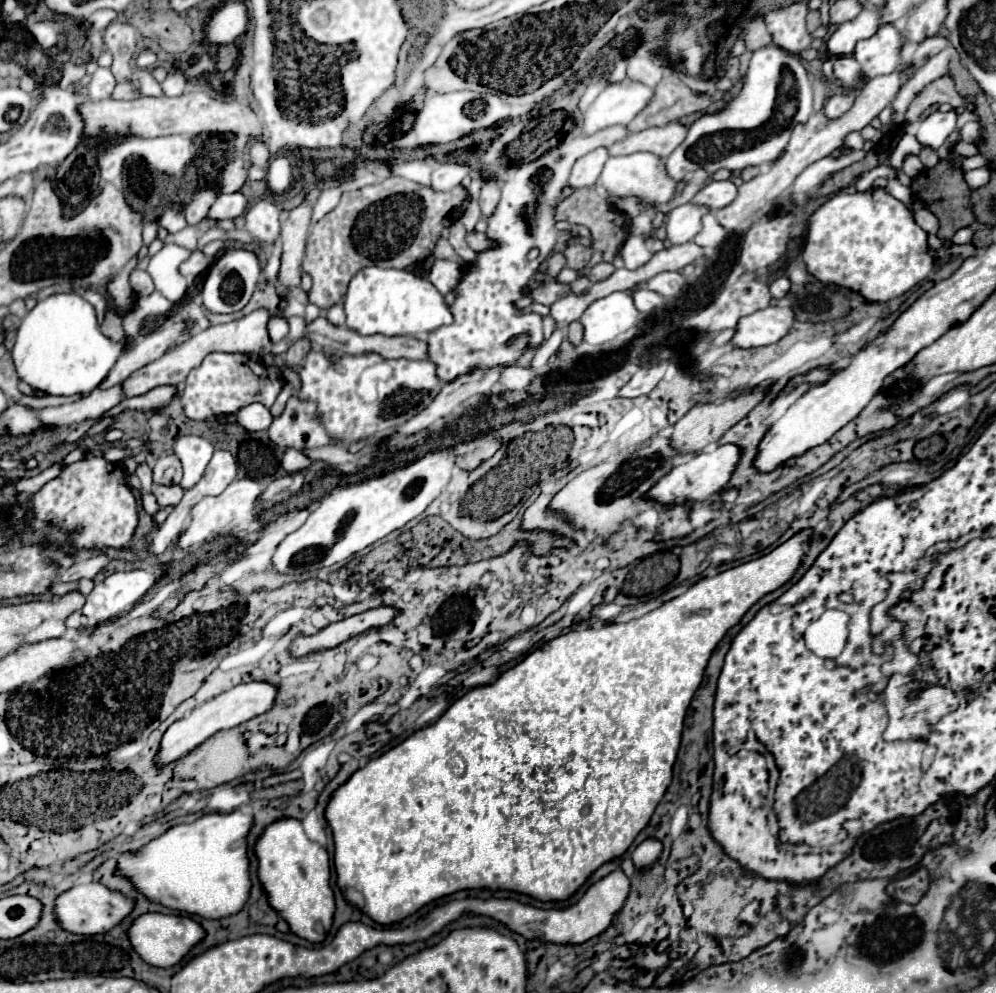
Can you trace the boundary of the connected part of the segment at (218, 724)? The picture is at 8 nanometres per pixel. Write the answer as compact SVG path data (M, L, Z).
M247 682L247 684L237 684L235 688L211 698L209 702L195 708L191 714L187 714L181 720L173 722L165 730L165 734L163 734L161 742L159 742L159 752L155 754L155 766L163 768L163 766L187 756L191 750L195 750L199 744L203 744L215 732L235 728L235 726L239 726L239 724L243 724L243 722L247 722L247 720L251 720L255 716L265 714L267 710L273 708L277 692L279 692L279 688L269 684L269 682Z

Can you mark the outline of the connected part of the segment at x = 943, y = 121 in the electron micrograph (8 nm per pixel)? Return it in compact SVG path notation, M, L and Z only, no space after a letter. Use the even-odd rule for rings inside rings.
M935 110L921 120L919 130L917 130L917 140L923 146L931 146L937 150L955 130L955 122L957 122L957 114L953 110L951 112Z

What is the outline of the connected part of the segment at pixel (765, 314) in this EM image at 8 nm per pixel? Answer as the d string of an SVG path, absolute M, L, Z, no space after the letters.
M769 306L761 312L741 318L737 324L735 338L731 342L737 348L757 348L775 344L791 330L793 322L795 318L791 318L791 308Z

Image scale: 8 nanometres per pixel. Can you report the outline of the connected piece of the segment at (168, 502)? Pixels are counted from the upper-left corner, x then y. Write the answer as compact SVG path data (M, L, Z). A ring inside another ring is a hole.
M153 486L153 494L157 498L157 504L163 506L175 506L183 498L183 488L181 486Z

